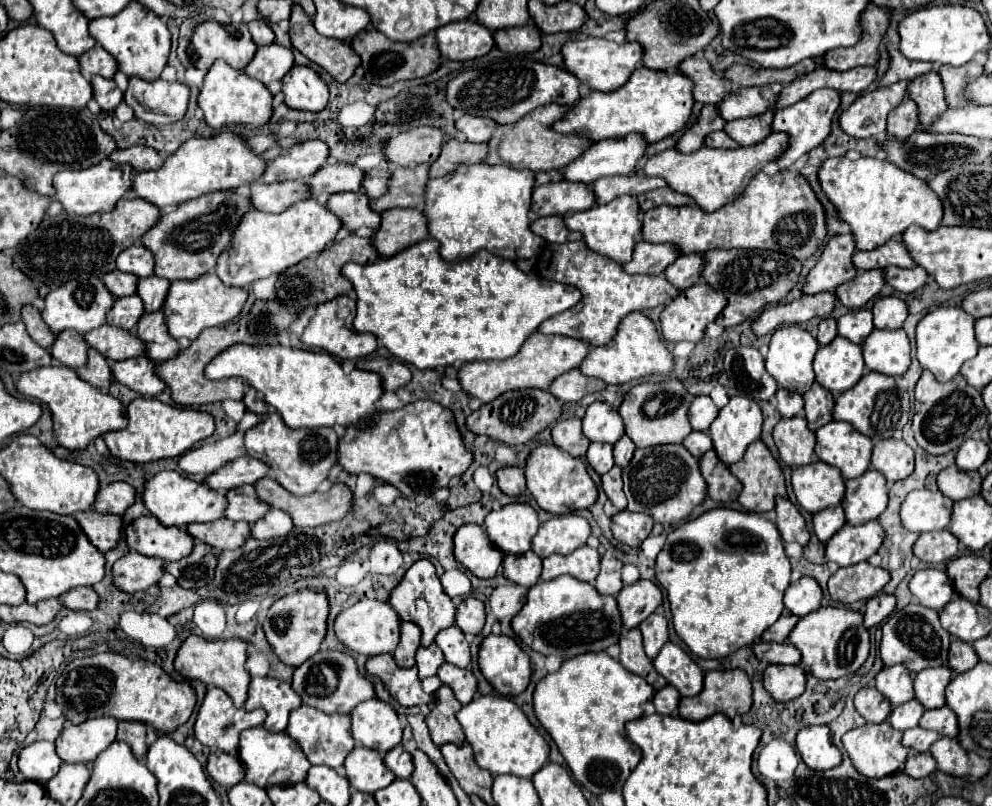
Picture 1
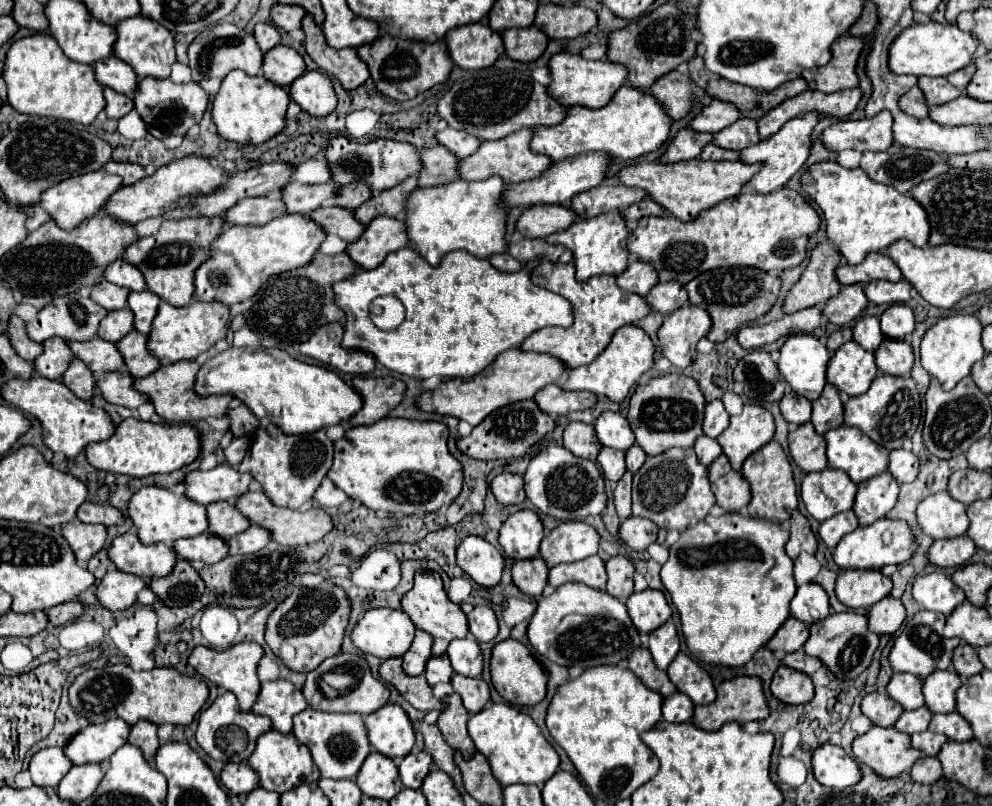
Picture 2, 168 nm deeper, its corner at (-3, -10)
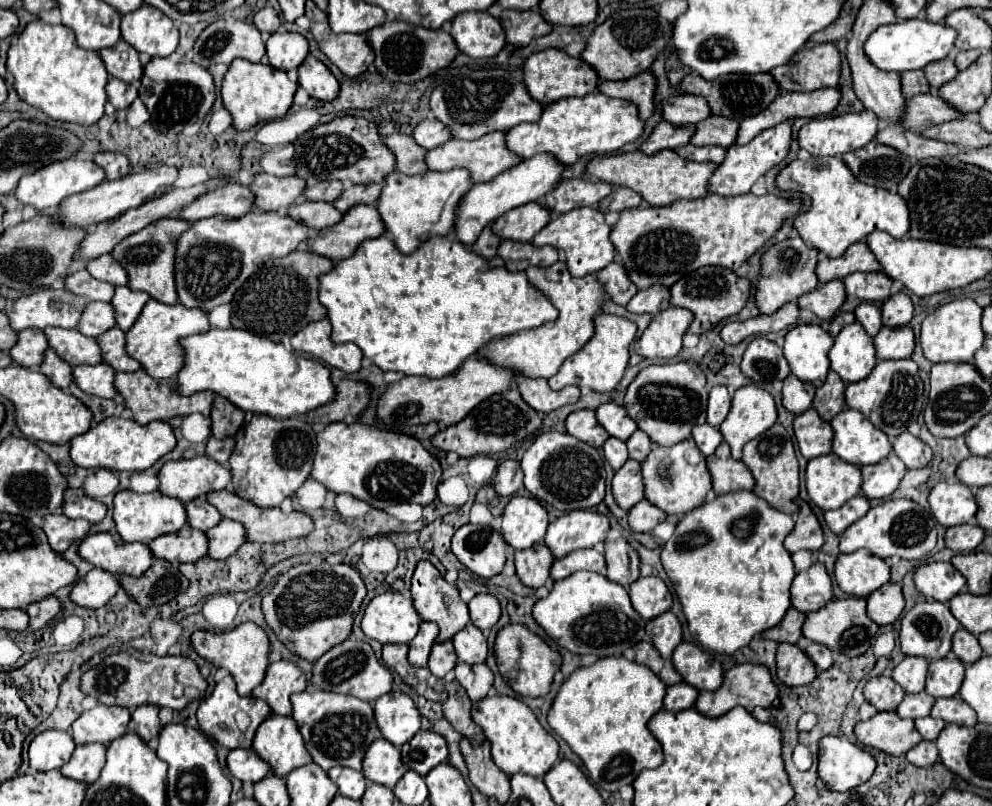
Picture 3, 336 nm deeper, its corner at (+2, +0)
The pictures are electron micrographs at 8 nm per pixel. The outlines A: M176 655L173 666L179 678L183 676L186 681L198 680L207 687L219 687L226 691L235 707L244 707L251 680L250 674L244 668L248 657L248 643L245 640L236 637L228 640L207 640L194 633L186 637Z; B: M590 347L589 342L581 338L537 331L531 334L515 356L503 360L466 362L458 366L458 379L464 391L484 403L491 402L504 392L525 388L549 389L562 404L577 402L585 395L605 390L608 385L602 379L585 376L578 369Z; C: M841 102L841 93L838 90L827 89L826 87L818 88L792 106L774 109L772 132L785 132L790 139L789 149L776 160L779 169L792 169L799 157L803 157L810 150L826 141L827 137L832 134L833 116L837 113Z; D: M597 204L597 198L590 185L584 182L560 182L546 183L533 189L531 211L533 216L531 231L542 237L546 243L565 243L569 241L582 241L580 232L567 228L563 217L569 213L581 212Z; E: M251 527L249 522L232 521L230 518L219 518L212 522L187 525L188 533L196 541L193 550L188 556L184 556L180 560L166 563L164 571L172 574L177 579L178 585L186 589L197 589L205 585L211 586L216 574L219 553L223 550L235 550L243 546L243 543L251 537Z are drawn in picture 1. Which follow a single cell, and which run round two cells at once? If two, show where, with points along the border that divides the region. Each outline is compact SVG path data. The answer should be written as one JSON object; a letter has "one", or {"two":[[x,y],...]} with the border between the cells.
{"A":"one","B":{"two":[[577,368],[574,367],[562,373],[549,388]]},"C":"one","D":{"two":[[535,217],[544,215],[560,215],[562,217]]},"E":{"two":[[196,541],[199,540],[210,545],[218,553]]}}

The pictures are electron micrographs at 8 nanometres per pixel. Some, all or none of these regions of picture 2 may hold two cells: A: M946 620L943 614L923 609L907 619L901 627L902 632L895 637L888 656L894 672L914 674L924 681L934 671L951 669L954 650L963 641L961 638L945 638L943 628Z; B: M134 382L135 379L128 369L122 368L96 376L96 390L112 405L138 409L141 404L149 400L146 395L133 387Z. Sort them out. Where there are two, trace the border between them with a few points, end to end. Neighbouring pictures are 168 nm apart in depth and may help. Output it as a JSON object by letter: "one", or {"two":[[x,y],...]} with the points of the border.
{"A":"one","B":"one"}

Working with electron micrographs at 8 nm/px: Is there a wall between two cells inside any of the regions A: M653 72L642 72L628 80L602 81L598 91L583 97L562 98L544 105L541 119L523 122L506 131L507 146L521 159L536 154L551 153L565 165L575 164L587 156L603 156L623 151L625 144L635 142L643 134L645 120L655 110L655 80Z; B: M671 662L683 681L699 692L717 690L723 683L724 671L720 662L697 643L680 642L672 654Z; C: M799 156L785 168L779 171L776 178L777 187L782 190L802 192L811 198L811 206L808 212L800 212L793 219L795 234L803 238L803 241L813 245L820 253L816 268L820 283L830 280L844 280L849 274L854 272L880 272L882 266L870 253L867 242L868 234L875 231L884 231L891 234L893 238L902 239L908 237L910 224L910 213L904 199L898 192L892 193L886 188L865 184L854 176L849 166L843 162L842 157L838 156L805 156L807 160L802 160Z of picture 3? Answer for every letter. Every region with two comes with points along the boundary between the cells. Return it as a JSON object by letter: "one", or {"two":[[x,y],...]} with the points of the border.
{"A":{"two":[[598,91],[630,100],[637,107],[639,116],[644,121]]},"B":"one","C":{"two":[[863,241],[856,241],[841,255],[836,257],[821,254]]}}

